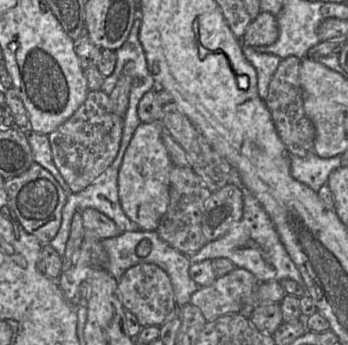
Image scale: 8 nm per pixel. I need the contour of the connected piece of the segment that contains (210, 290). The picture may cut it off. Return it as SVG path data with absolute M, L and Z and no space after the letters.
M236 267L228 274L217 277L208 286L199 287L190 303L198 307L208 321L253 309L253 295L259 281L248 270Z

